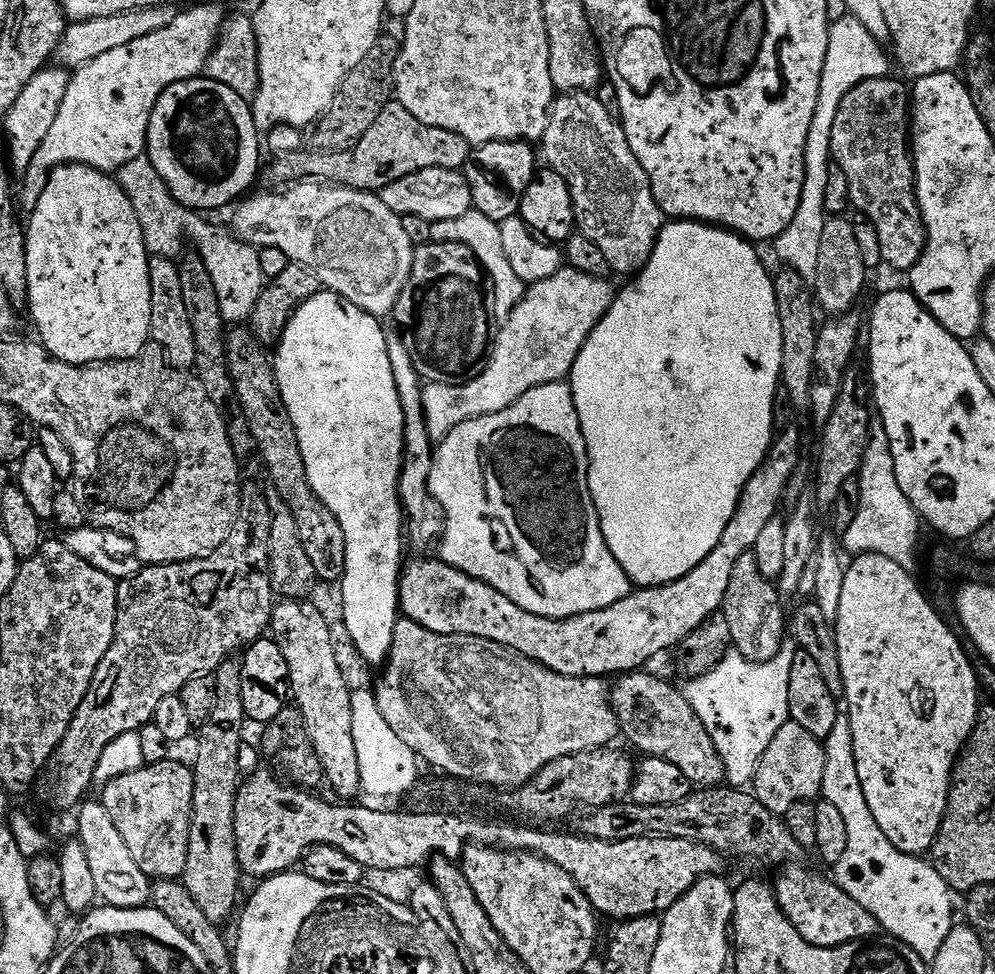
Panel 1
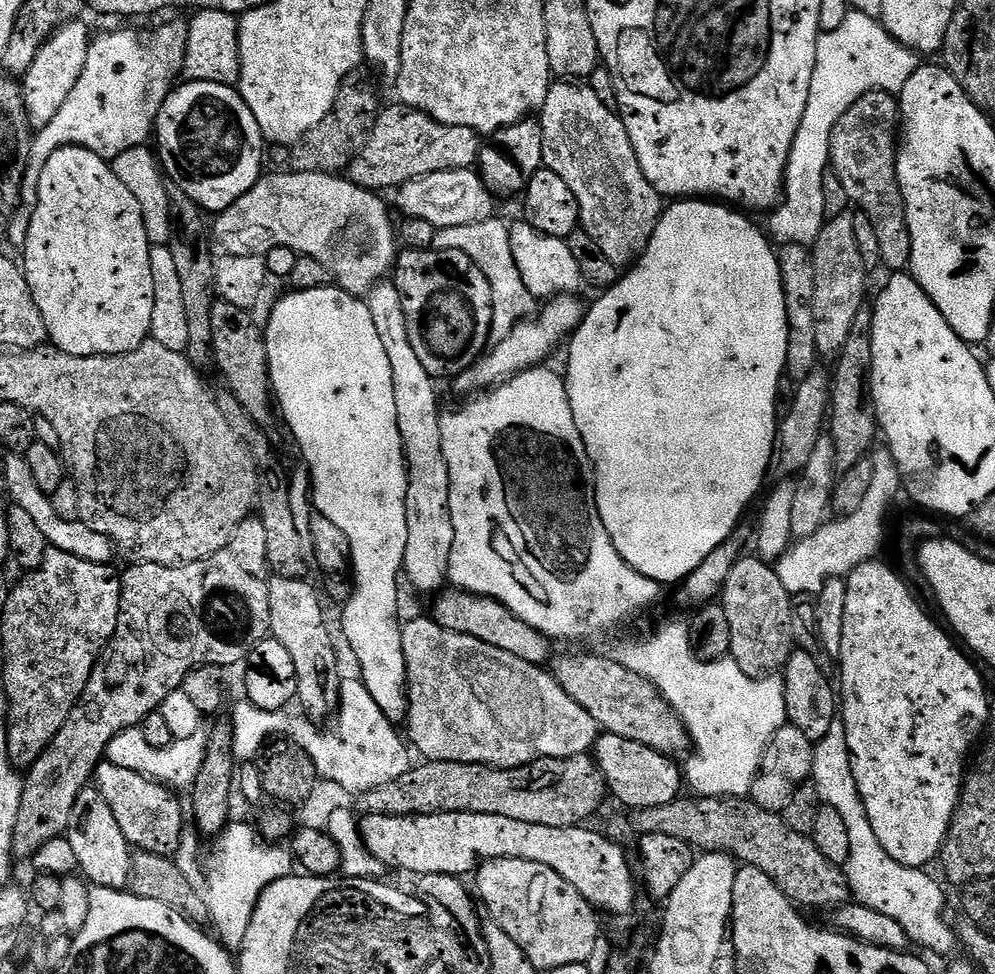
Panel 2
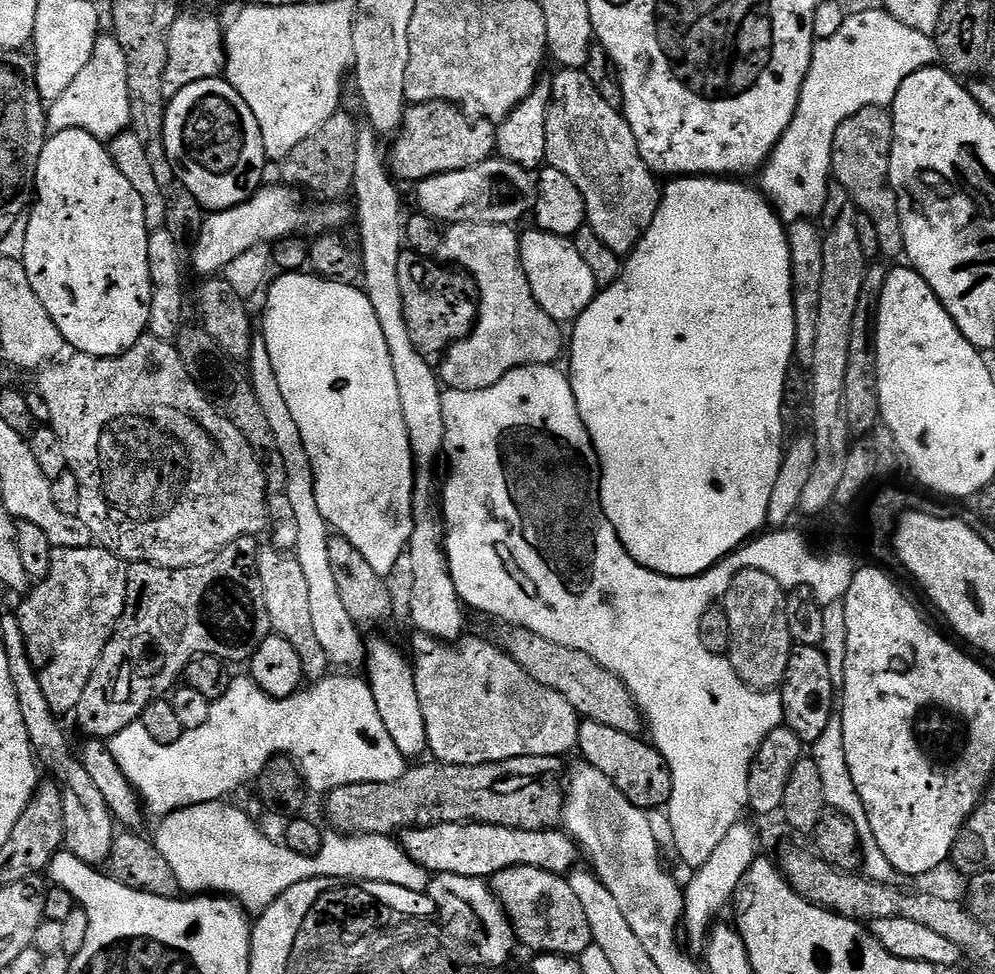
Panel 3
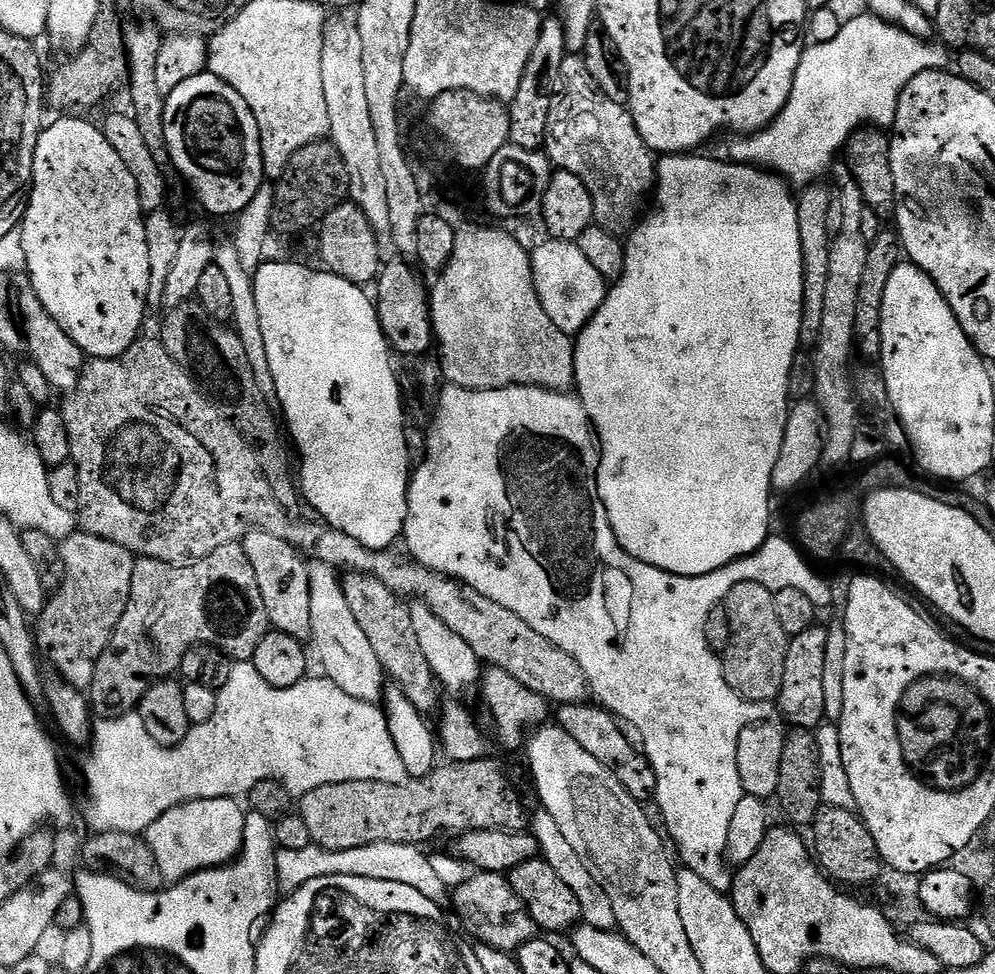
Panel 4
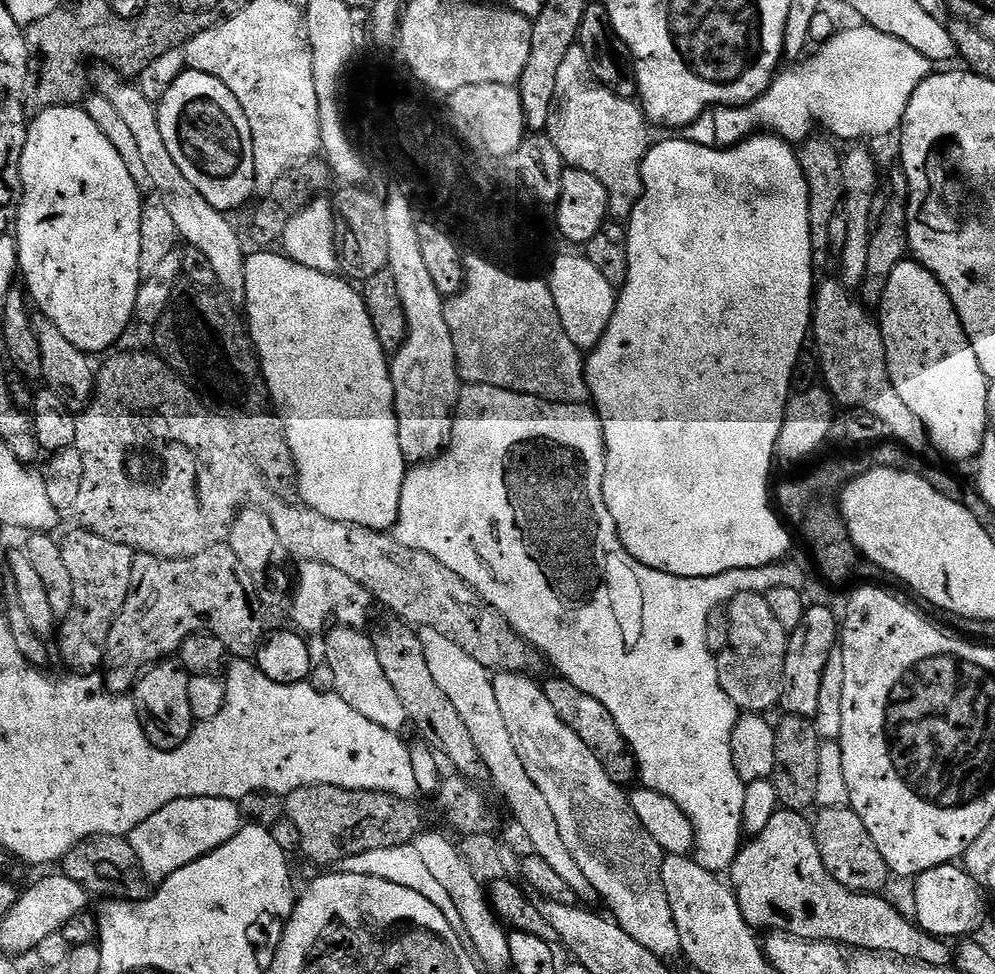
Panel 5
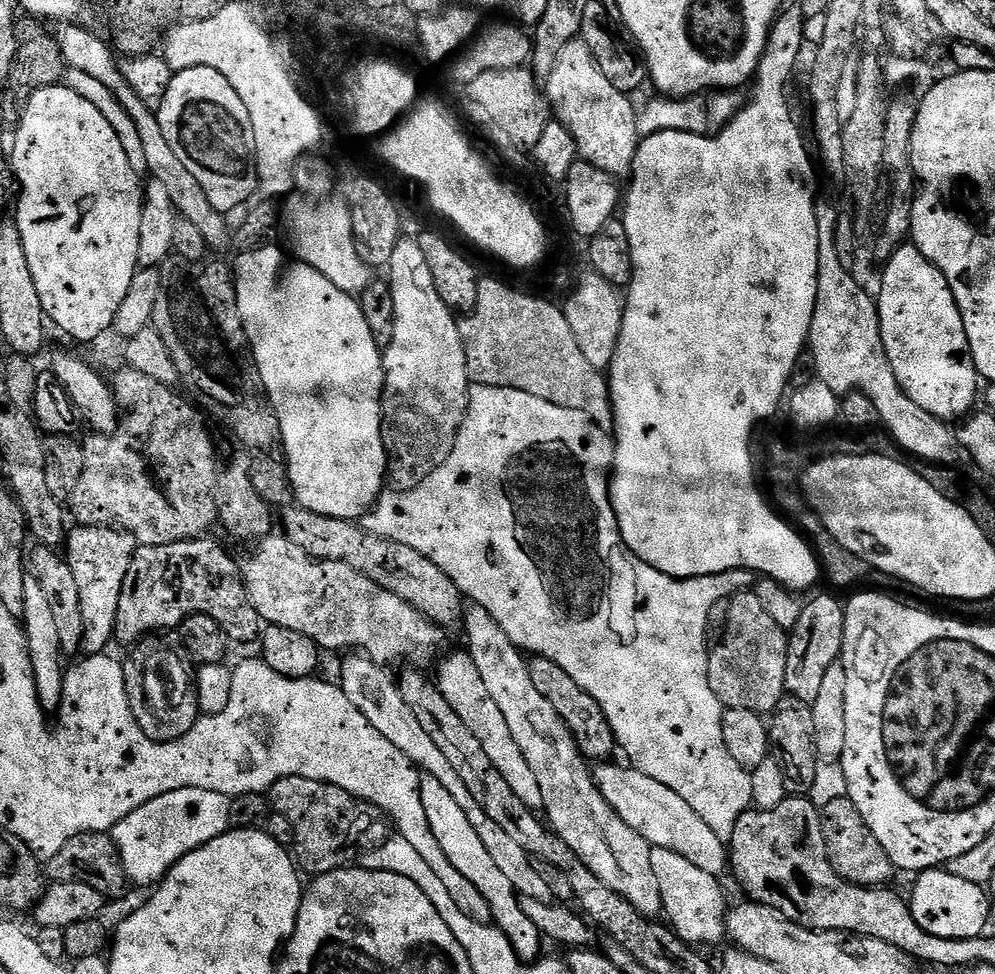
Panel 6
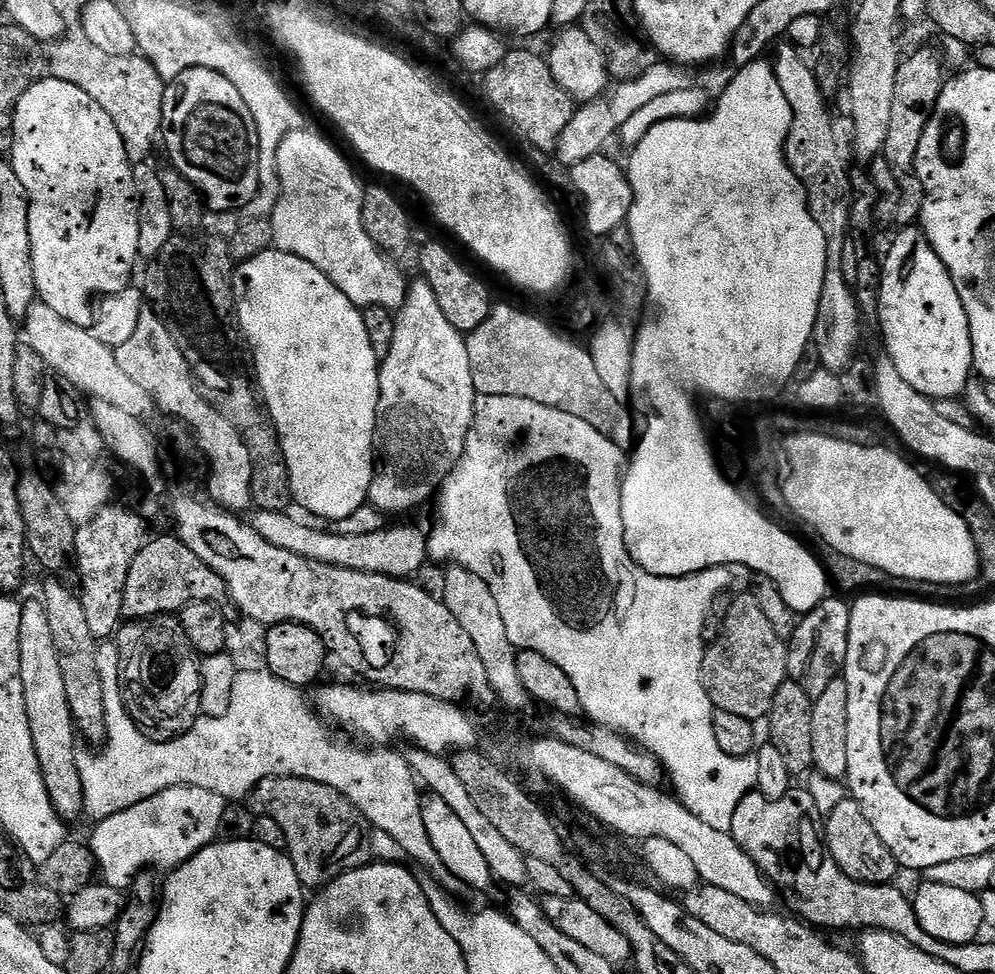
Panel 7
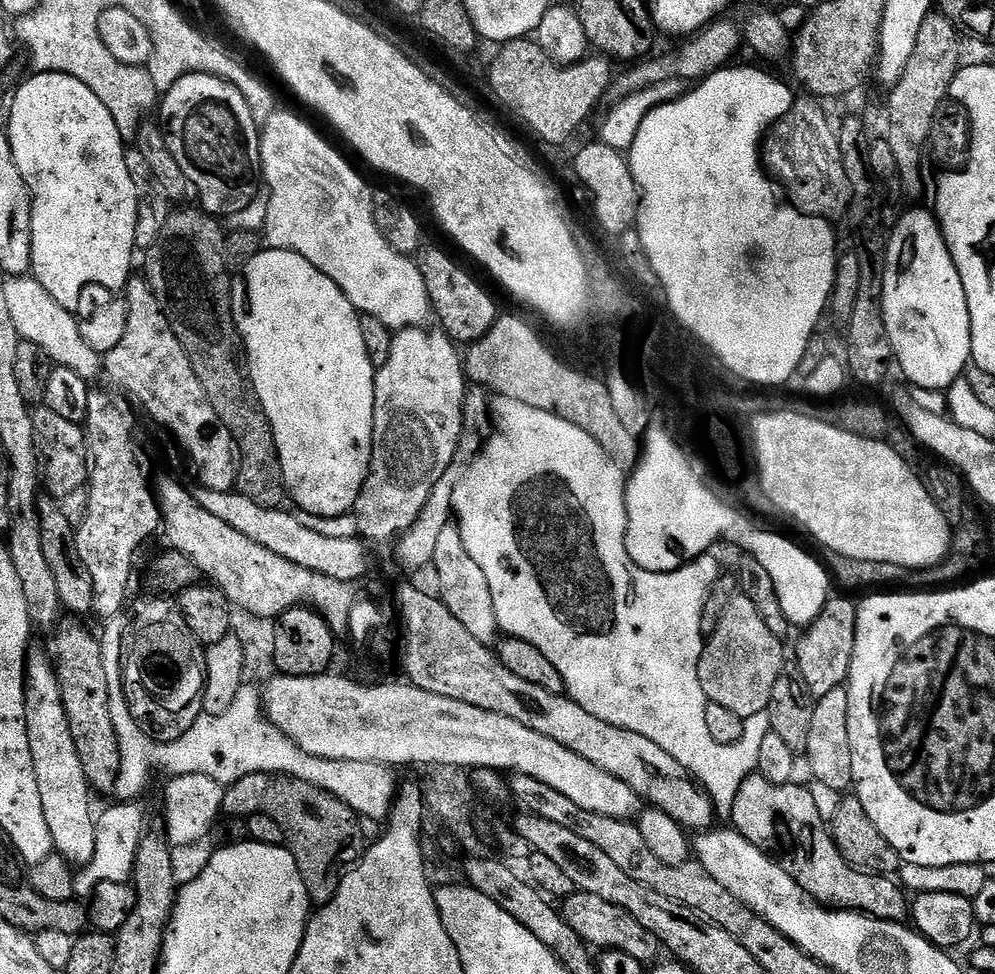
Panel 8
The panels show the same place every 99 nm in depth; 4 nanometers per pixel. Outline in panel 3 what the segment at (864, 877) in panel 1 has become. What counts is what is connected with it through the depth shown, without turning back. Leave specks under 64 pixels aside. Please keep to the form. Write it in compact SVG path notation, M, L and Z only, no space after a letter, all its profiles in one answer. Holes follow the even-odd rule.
M833 718L830 726L826 726L822 738L818 738L812 743L810 759L818 765L818 771L822 777L822 791L826 794L827 807L831 811L846 814L846 818L850 818L850 822L854 822L854 826L858 830L863 875L879 884L895 885L898 874L894 870L894 866L890 866L890 858L886 858L886 854L882 854L878 842L874 842L874 830L870 830L870 818L866 818L866 806L862 806L862 798L858 798L858 789L854 787L854 778L850 775L850 765L846 763L846 745L842 742L842 722L840 719Z

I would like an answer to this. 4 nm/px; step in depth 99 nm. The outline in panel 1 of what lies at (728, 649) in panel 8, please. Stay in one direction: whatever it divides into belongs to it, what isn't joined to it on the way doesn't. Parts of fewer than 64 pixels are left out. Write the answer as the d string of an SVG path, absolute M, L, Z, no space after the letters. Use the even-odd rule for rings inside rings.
M741 562L734 570L734 574L730 574L730 586L726 586L722 615L726 618L726 622L730 622L732 646L737 653L740 651L739 659L741 661L749 664L765 664L785 647L786 612L784 616L783 603L785 604L785 601L781 597L779 587L773 586L766 578L762 578L755 562Z

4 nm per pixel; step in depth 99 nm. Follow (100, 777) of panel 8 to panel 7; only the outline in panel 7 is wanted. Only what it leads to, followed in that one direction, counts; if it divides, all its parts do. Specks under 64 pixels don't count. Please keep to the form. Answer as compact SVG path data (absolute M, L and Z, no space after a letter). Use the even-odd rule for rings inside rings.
M48 578L44 584L44 609L50 630L54 633L54 646L60 651L62 678L66 681L66 702L70 702L70 714L76 731L92 744L103 745L108 739L106 718L106 698L102 694L102 674L100 673L100 653L90 625L86 622L86 610L79 595L64 585L60 578Z

